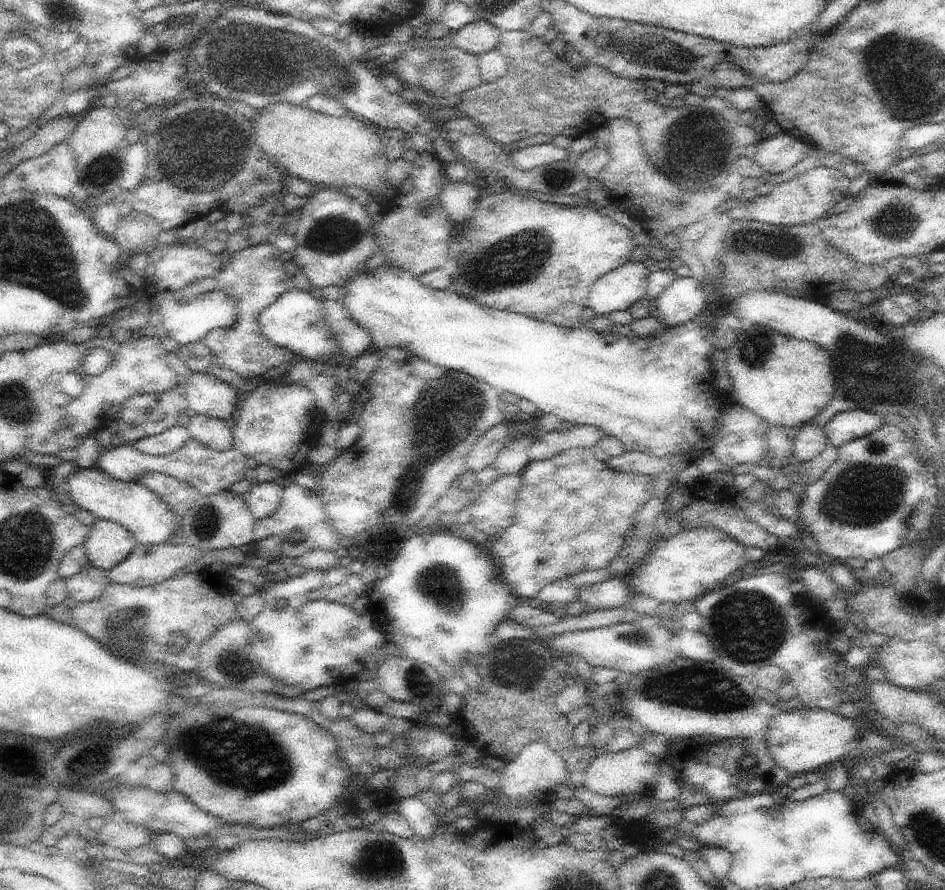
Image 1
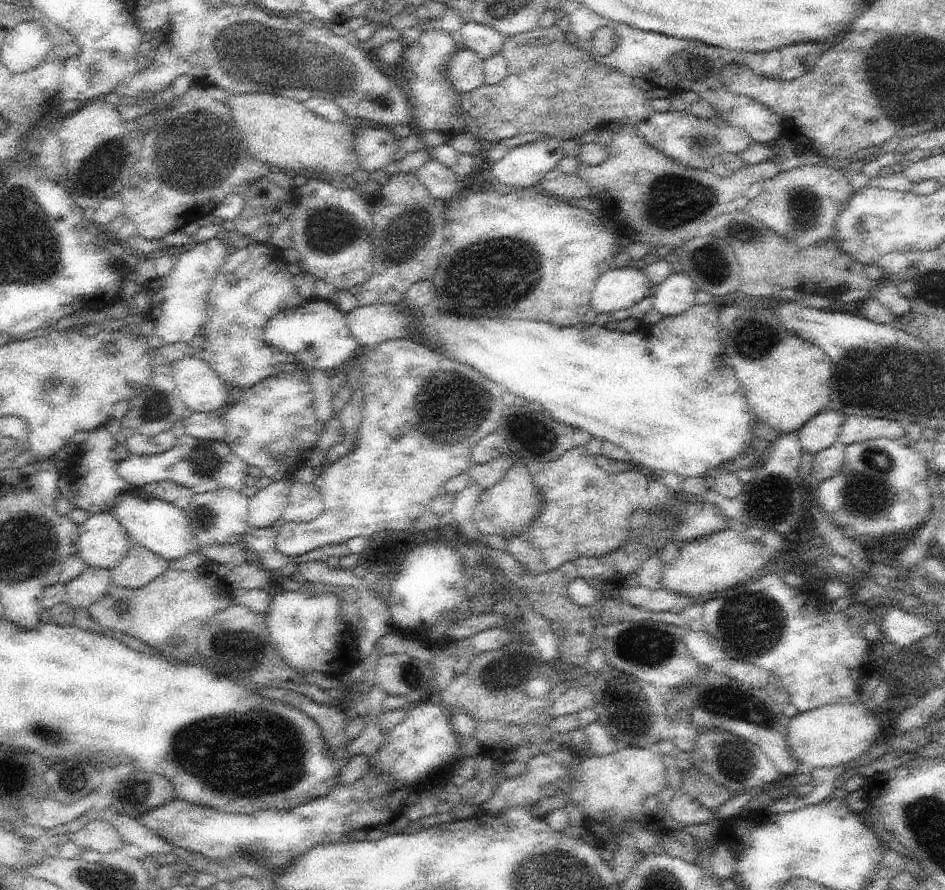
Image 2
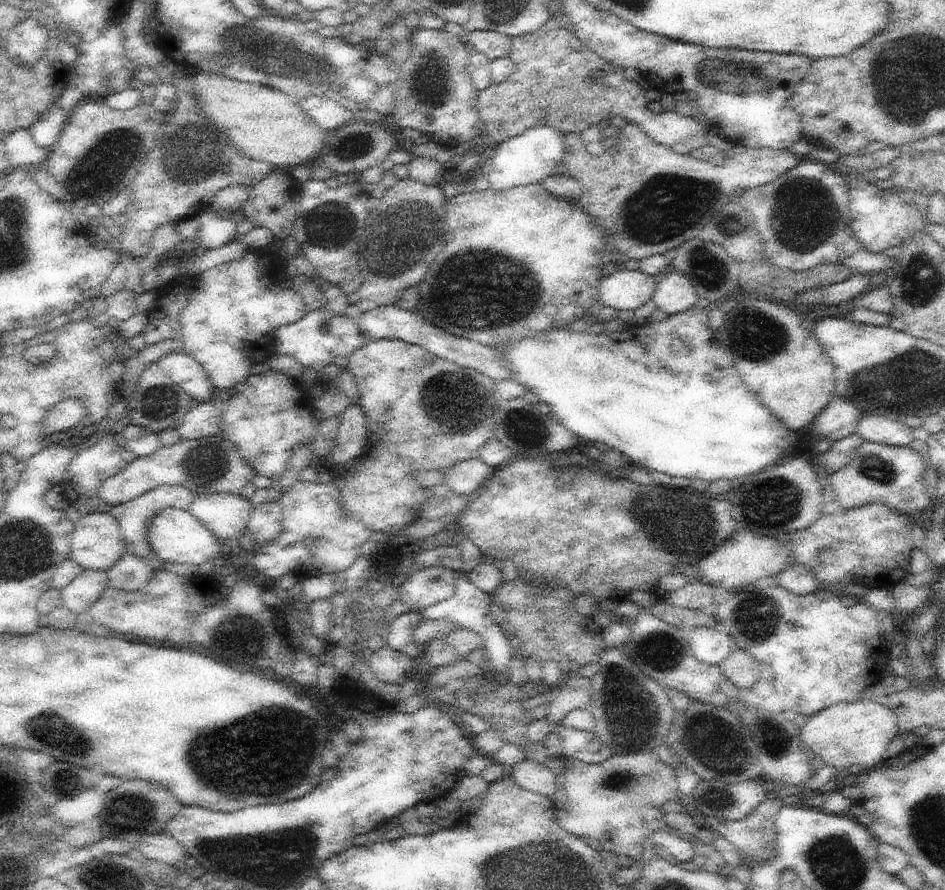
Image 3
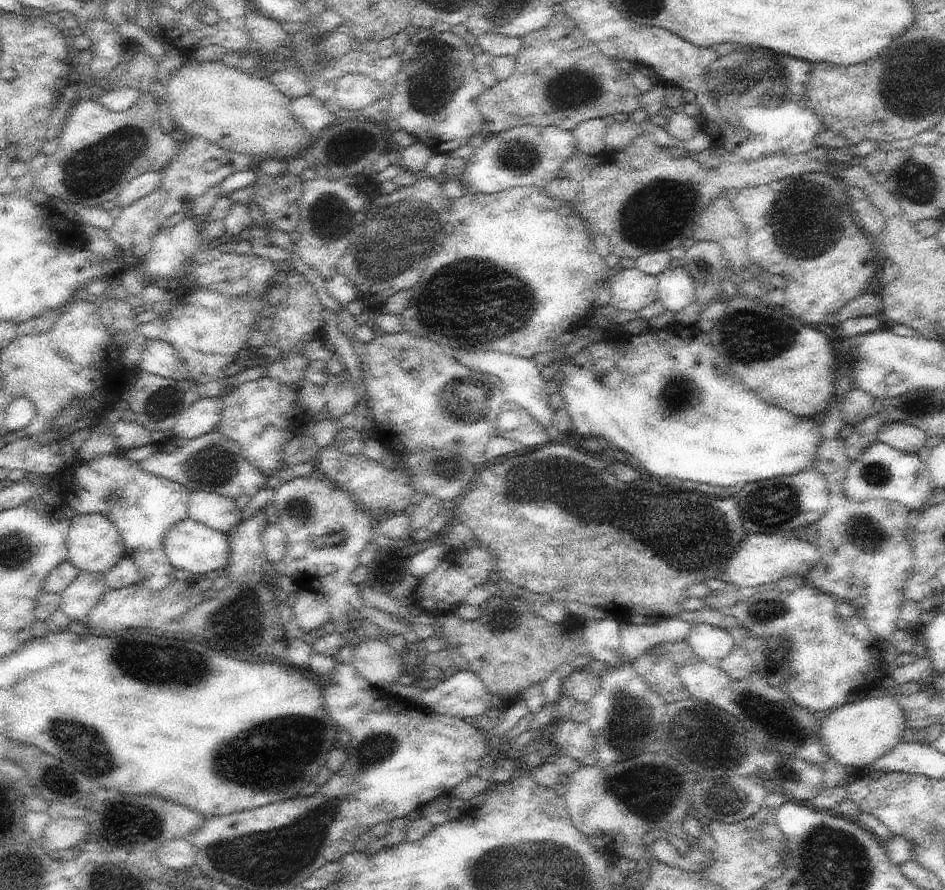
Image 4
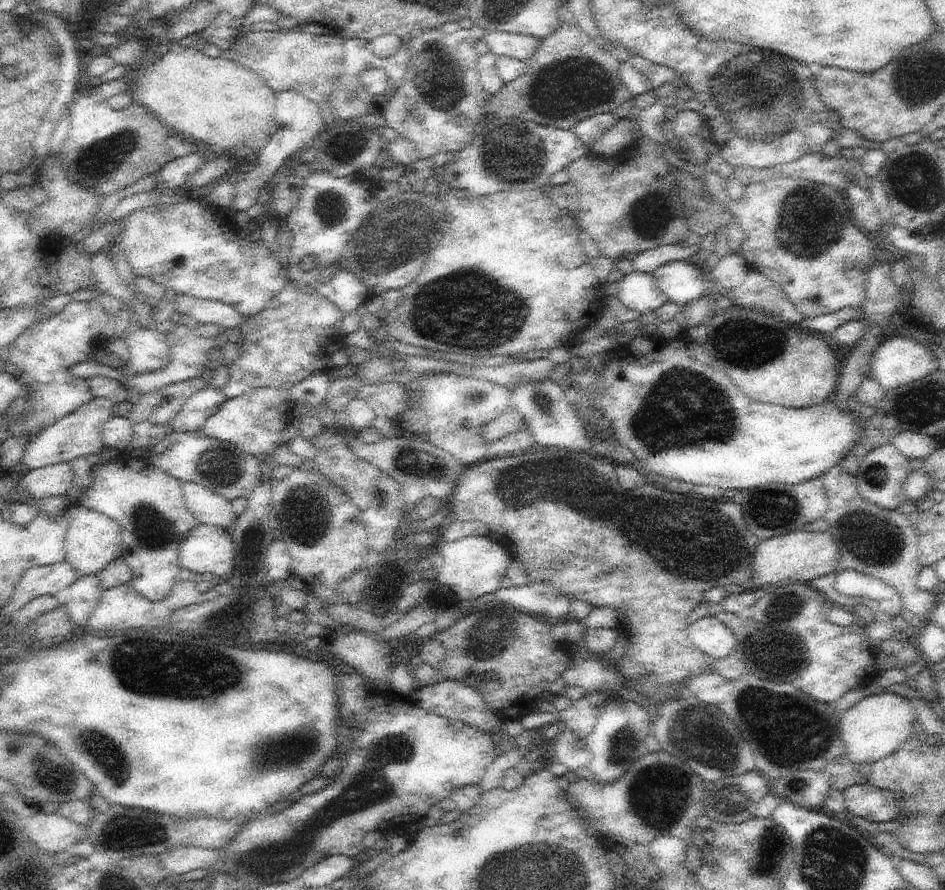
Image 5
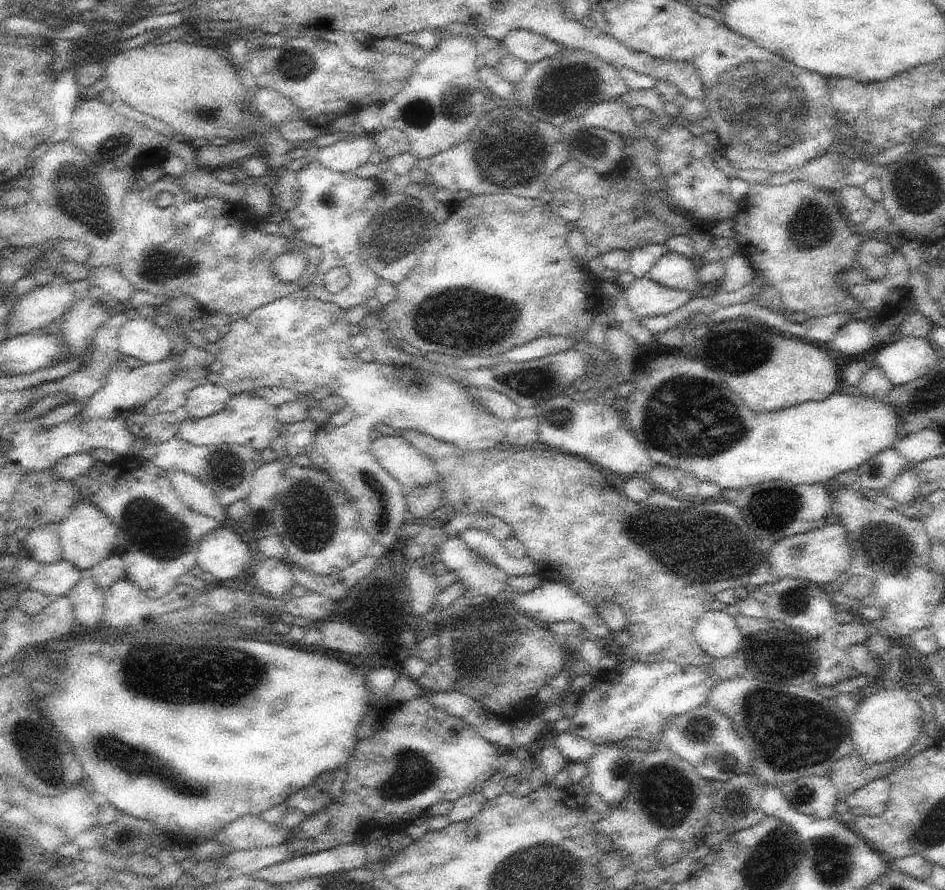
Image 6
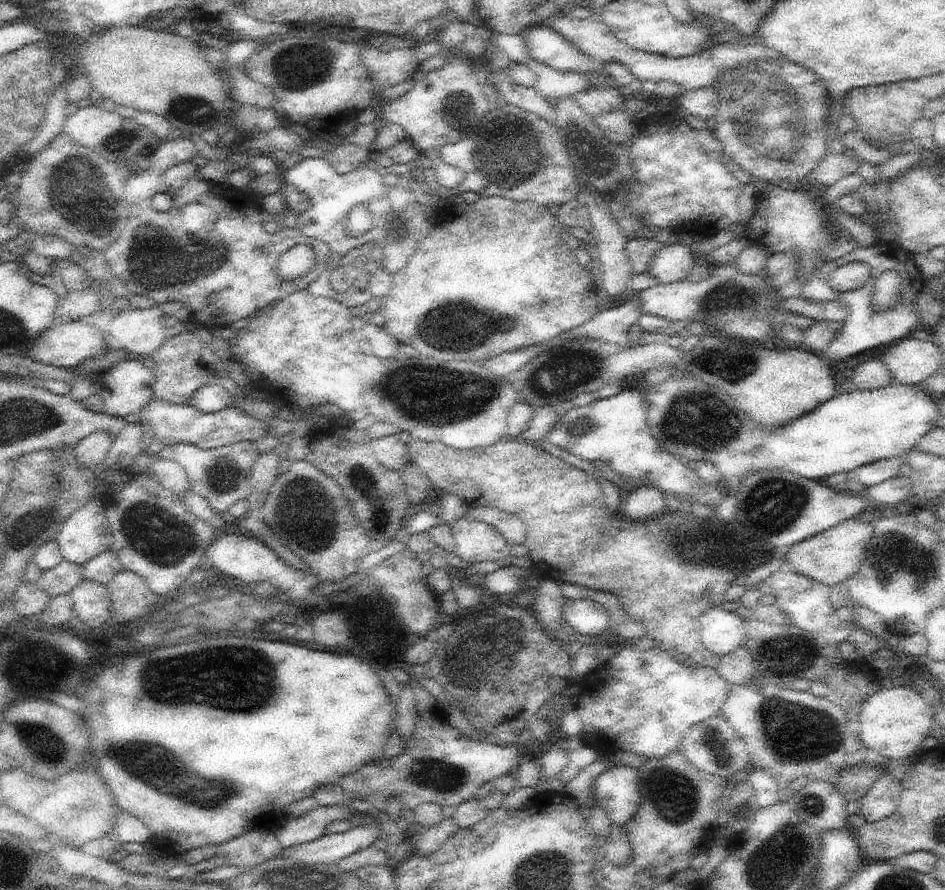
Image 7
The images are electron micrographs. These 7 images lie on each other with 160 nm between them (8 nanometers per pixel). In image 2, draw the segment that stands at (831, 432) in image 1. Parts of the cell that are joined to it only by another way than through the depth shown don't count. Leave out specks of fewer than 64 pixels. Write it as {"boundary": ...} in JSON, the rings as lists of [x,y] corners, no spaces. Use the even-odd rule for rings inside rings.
{"boundary":[[[850,415],[842,424],[842,432],[840,432],[838,441],[852,445],[869,439],[888,438],[896,440],[906,435],[906,430],[895,419]]]}

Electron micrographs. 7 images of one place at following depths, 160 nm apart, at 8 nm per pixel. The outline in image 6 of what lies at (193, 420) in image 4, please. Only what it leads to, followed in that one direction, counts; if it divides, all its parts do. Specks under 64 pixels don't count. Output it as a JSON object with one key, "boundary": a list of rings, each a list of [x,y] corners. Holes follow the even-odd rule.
{"boundary":[[[206,382],[188,393],[183,410],[186,410],[188,418],[201,419],[224,410],[231,398],[232,394],[226,387]]]}

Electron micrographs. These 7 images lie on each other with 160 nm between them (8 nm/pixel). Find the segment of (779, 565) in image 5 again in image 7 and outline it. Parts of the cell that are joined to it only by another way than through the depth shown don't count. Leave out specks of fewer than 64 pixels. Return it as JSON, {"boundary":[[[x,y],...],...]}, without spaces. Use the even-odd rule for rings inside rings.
{"boundary":[[[853,519],[842,521],[812,538],[792,545],[785,553],[785,563],[788,563],[792,570],[829,587],[838,582],[846,583],[860,568],[873,531],[871,522],[858,522]]]}

